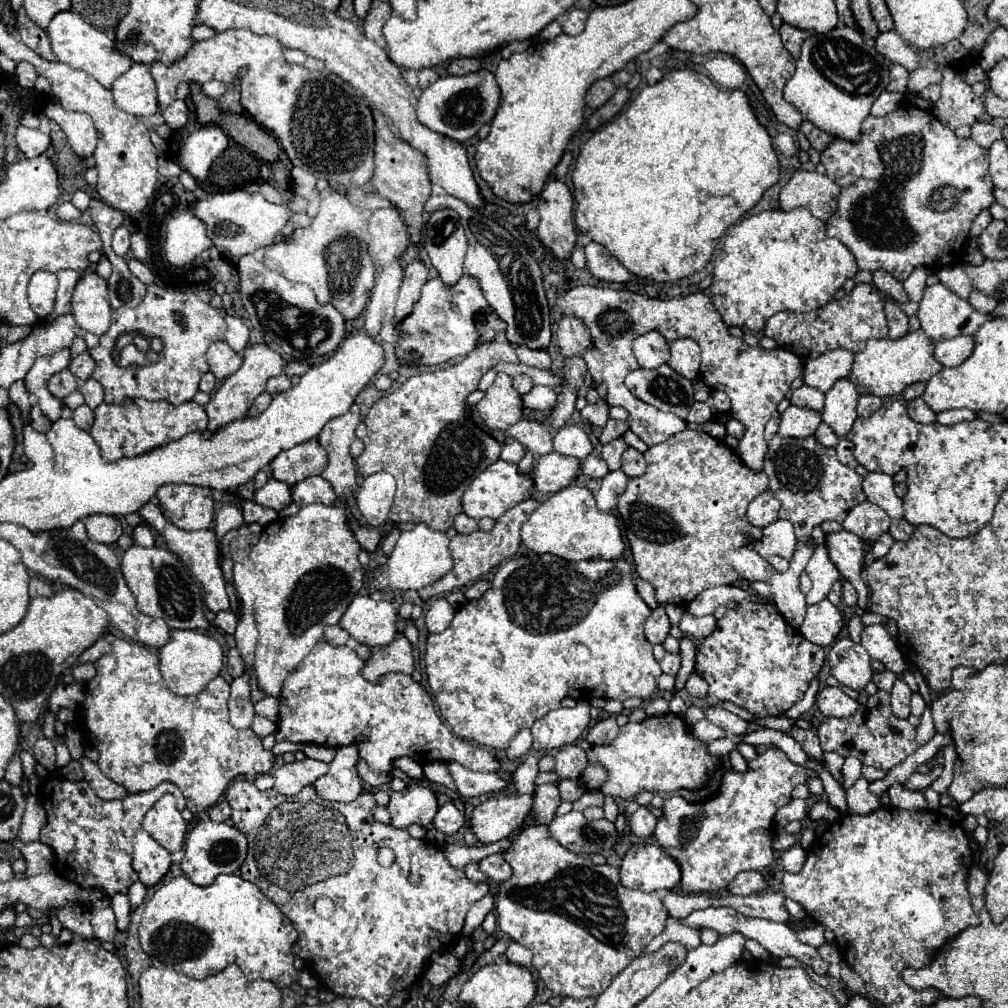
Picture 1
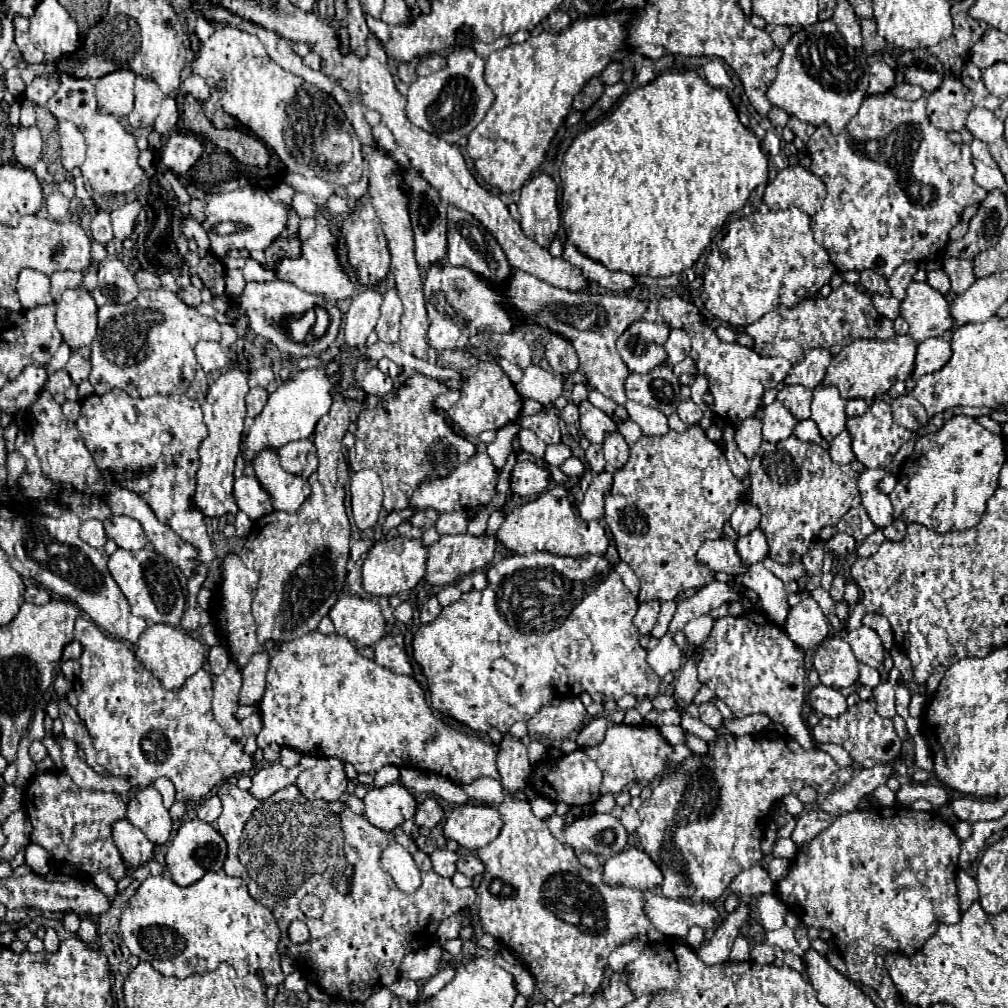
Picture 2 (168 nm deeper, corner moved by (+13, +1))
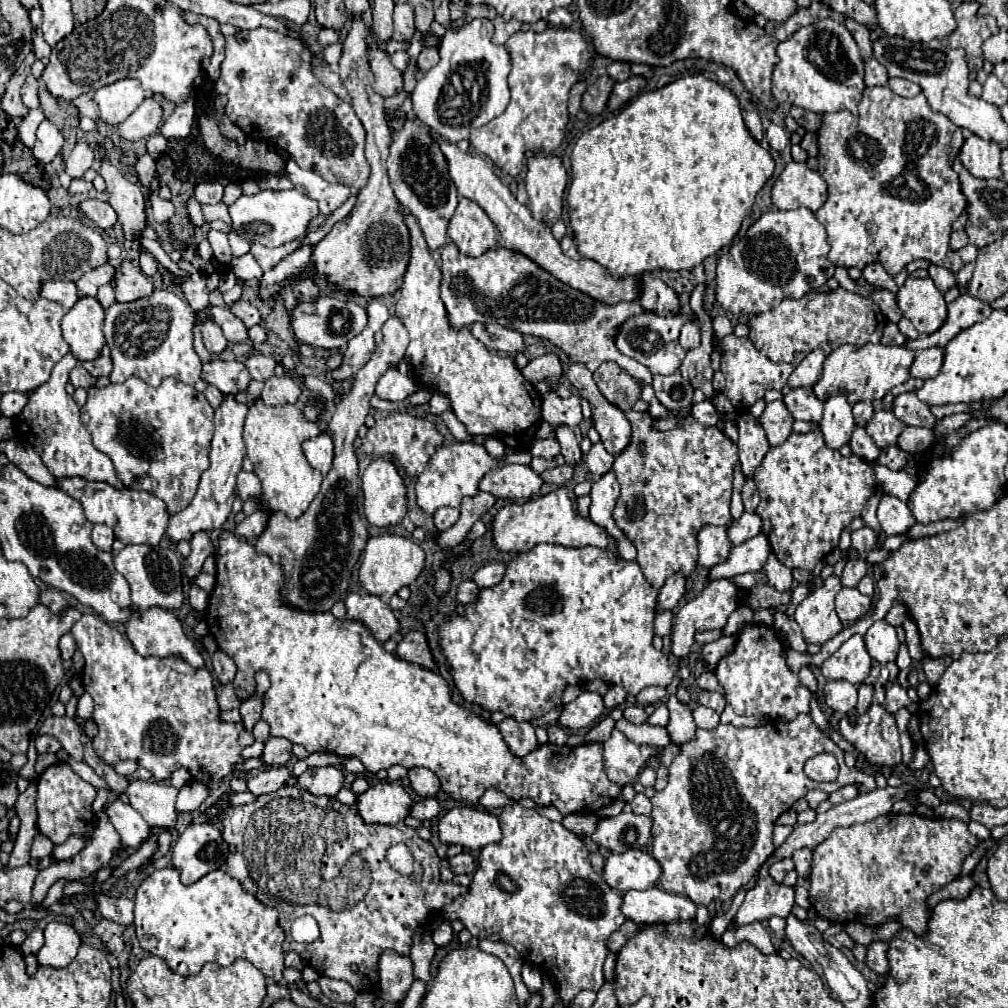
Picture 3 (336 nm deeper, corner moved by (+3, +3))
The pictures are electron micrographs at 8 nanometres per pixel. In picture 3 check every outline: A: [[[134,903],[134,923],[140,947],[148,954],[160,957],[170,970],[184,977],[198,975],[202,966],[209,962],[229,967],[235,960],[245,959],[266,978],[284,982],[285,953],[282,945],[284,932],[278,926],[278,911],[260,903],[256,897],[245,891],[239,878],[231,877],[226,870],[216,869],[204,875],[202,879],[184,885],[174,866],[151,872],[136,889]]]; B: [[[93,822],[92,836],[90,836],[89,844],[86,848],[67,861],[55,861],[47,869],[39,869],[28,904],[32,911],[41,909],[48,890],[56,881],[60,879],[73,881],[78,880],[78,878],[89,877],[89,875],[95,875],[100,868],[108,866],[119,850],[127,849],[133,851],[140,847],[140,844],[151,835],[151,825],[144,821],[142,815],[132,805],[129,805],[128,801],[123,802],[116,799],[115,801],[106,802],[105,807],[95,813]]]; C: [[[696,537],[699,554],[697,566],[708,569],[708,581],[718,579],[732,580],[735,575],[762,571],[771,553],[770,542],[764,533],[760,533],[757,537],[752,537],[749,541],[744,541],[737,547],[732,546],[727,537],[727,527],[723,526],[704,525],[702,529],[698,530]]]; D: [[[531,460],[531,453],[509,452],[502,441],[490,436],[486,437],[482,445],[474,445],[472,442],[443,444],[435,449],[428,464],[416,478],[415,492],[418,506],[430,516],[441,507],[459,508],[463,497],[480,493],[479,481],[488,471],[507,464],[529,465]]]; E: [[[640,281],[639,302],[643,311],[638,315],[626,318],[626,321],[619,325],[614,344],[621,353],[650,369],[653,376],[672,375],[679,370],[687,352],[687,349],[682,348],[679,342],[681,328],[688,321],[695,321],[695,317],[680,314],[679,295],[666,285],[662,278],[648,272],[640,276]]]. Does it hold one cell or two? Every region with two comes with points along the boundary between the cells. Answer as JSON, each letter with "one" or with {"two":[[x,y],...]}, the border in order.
{"A":"one","B":{"two":[[103,808],[103,812],[120,837],[120,842],[124,848]]},"C":{"two":[[732,546],[725,558],[708,570]]},"D":{"two":[[484,444],[483,447],[493,458],[501,458],[508,451]]},"E":{"two":[[643,310],[650,310],[658,315],[679,314]]}}

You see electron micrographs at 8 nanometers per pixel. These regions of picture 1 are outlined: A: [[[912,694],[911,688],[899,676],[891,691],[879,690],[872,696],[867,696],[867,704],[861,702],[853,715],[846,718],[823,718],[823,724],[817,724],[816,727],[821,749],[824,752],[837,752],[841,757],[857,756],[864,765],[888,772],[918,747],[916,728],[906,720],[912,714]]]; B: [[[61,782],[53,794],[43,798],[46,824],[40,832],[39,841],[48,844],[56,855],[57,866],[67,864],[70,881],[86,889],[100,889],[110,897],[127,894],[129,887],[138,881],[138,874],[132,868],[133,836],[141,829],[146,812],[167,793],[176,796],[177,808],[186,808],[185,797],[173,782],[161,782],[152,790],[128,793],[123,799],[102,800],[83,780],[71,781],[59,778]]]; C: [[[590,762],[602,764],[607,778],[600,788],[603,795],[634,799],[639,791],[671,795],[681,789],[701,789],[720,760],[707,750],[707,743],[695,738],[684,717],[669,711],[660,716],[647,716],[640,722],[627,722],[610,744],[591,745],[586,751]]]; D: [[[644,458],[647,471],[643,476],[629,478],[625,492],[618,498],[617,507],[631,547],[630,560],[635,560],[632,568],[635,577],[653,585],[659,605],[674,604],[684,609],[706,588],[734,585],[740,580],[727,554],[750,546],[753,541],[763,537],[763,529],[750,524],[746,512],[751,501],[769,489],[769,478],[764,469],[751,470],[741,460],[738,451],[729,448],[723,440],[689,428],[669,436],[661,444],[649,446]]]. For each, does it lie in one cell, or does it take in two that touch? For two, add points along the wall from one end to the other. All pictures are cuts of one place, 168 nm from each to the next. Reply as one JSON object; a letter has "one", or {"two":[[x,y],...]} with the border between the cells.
{"A":{"two":[[890,691],[889,705],[891,710],[898,717],[905,719]]},"B":"one","C":"one","D":"one"}

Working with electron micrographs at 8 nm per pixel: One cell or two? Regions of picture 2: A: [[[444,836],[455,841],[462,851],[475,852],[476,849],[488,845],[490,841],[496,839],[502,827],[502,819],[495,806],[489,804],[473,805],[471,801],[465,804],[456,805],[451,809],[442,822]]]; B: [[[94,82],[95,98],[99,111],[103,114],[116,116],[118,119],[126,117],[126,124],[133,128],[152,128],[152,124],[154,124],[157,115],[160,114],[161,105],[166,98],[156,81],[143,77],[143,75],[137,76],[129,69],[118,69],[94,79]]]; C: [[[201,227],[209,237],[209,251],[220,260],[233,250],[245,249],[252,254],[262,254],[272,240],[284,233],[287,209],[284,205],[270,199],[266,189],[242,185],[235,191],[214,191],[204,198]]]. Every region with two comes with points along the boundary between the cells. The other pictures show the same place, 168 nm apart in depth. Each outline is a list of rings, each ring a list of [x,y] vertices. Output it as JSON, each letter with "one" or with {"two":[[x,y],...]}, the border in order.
{"A":"one","B":{"two":[[137,76],[134,79],[133,106],[127,117]]},"C":"one"}

